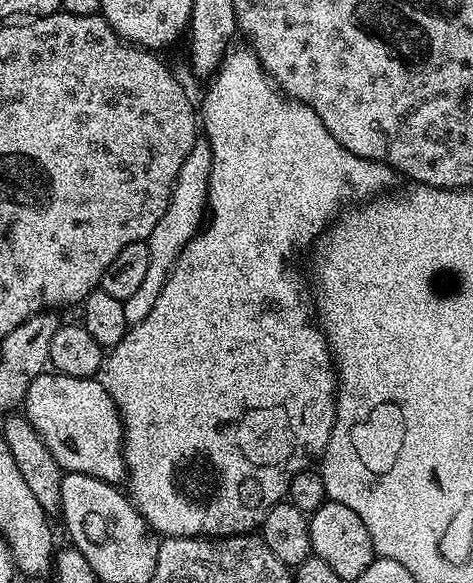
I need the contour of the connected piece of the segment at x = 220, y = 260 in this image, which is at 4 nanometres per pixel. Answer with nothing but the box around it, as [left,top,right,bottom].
[103,47,395,537]

